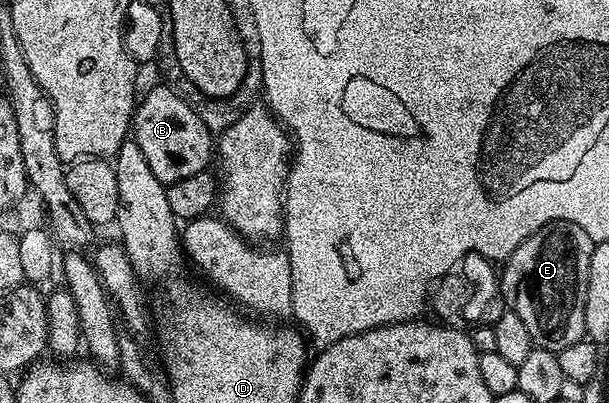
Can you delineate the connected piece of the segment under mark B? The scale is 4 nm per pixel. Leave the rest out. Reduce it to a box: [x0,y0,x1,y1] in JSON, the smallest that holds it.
[131,86,215,186]

